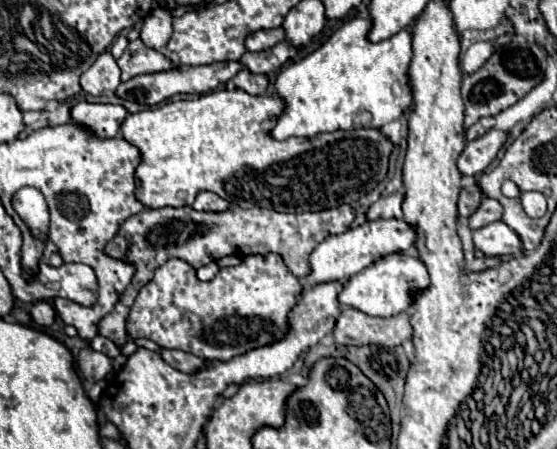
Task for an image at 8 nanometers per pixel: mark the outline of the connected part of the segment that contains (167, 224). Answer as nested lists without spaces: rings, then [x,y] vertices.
[[[348,204],[322,212],[304,212],[304,214],[280,214],[266,208],[244,210],[240,206],[230,206],[226,212],[198,212],[192,206],[186,208],[144,208],[138,214],[124,220],[118,228],[118,234],[106,244],[104,252],[116,260],[134,264],[134,278],[126,292],[120,296],[120,302],[114,310],[100,322],[100,332],[106,334],[114,344],[126,344],[126,318],[130,308],[118,308],[120,304],[132,306],[138,290],[148,284],[154,276],[154,270],[160,268],[170,258],[186,260],[192,268],[208,266],[224,256],[250,256],[250,254],[280,254],[288,270],[296,278],[304,278],[308,272],[310,252],[332,234],[342,234],[350,228],[354,220],[354,210]]]

